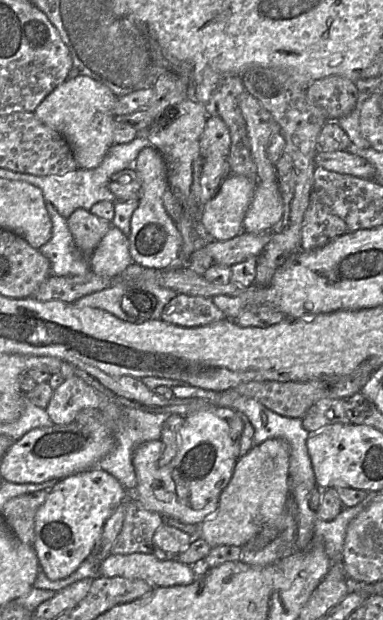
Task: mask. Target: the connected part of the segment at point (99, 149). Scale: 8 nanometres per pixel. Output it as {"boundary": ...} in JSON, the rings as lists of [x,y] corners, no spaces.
{"boundary":[[[87,76],[65,80],[34,111],[35,116],[59,132],[69,144],[74,160],[81,169],[96,168],[114,145],[114,108],[118,97],[103,84]]]}

